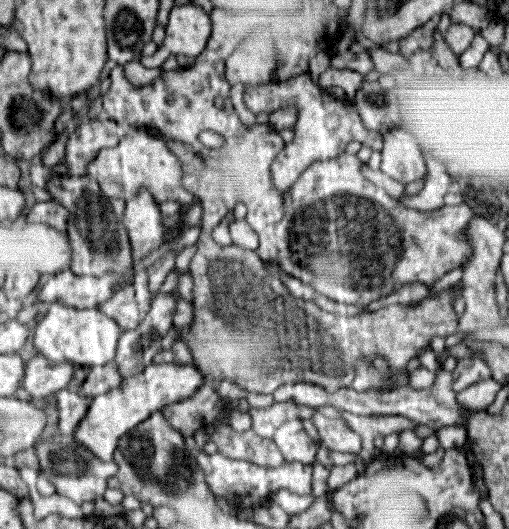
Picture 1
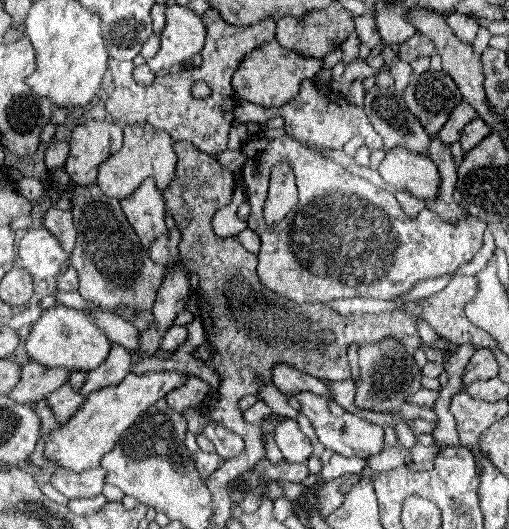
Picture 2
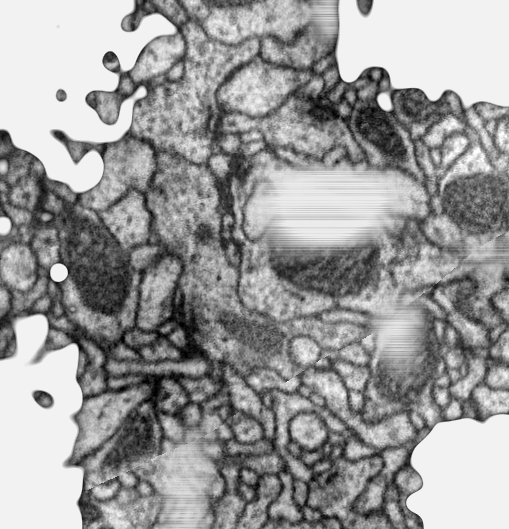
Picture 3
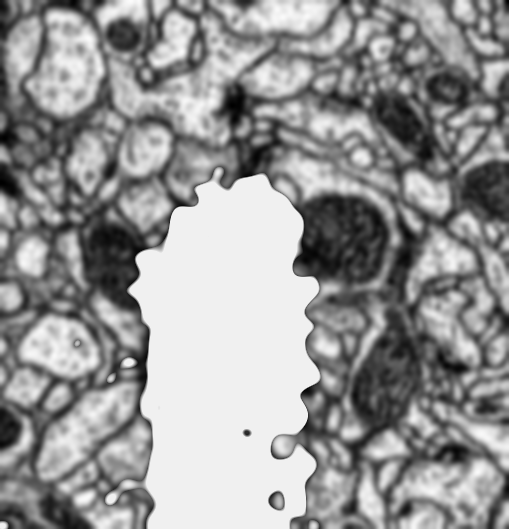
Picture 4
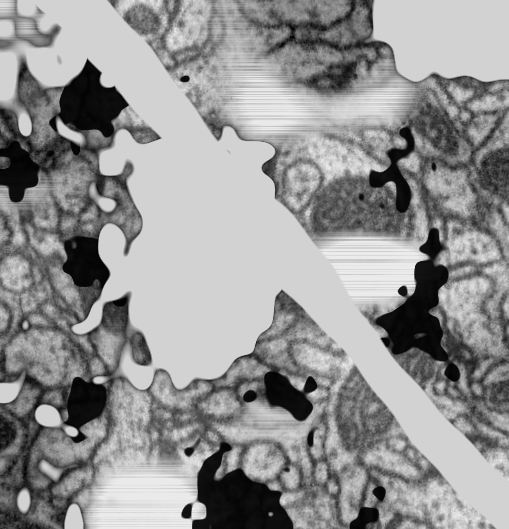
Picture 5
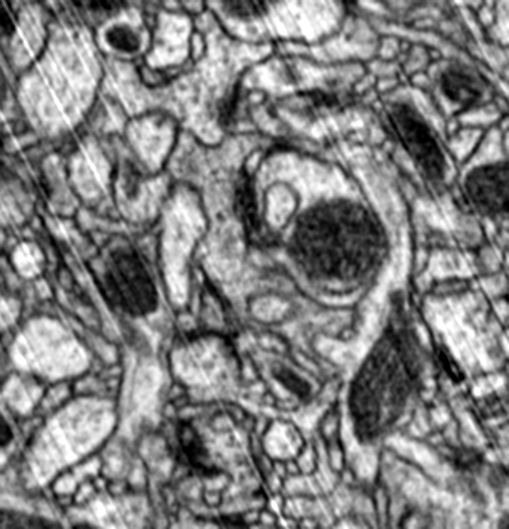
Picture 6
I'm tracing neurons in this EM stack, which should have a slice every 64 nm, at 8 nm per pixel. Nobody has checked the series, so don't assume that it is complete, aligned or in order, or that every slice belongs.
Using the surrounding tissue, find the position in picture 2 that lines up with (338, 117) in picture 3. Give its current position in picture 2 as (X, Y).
(357, 105)

